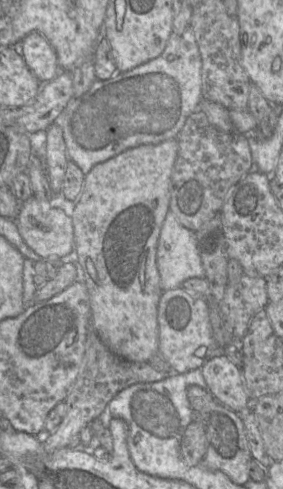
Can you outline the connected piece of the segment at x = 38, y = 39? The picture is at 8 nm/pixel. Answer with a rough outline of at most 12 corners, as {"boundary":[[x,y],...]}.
{"boundary":[[41,33],[18,49],[40,82],[56,77],[56,52]]}

